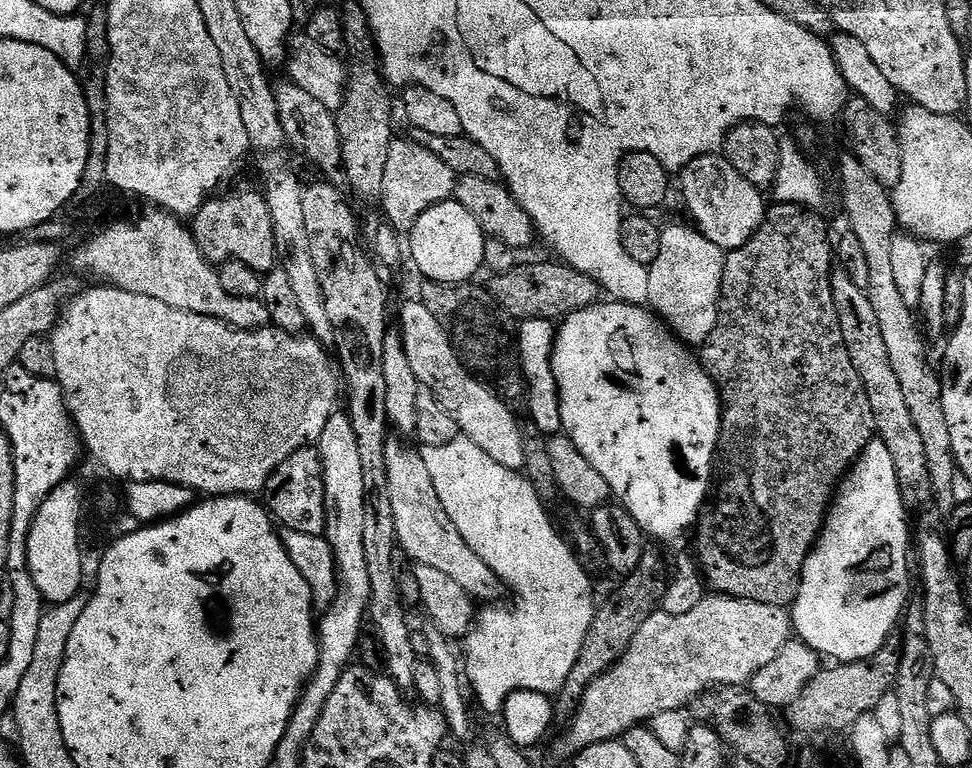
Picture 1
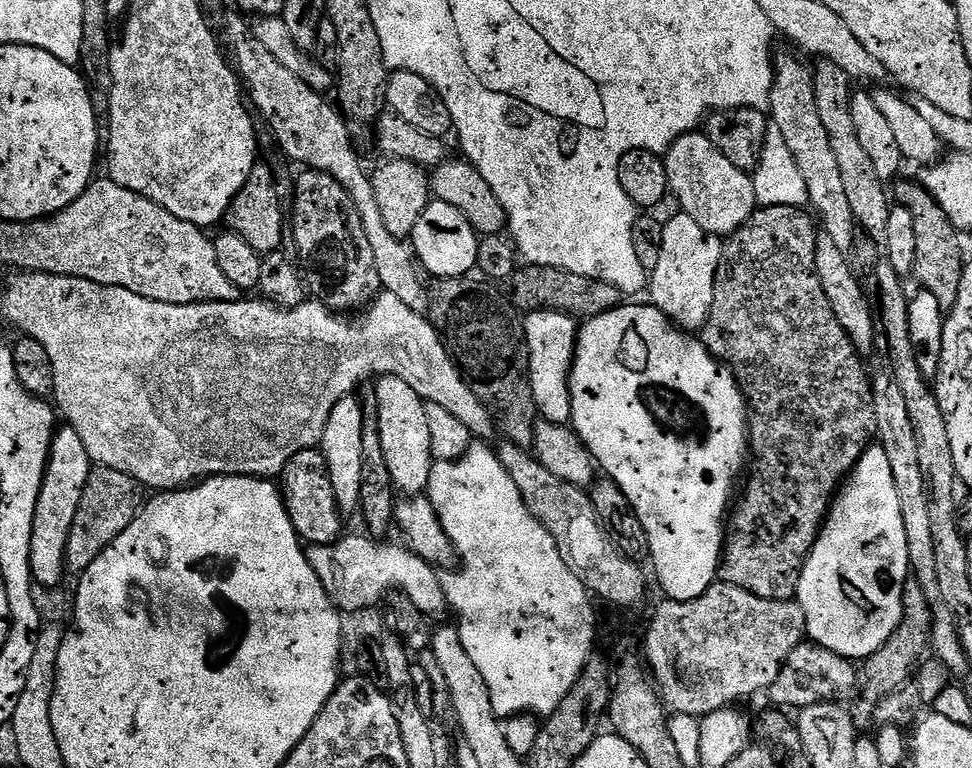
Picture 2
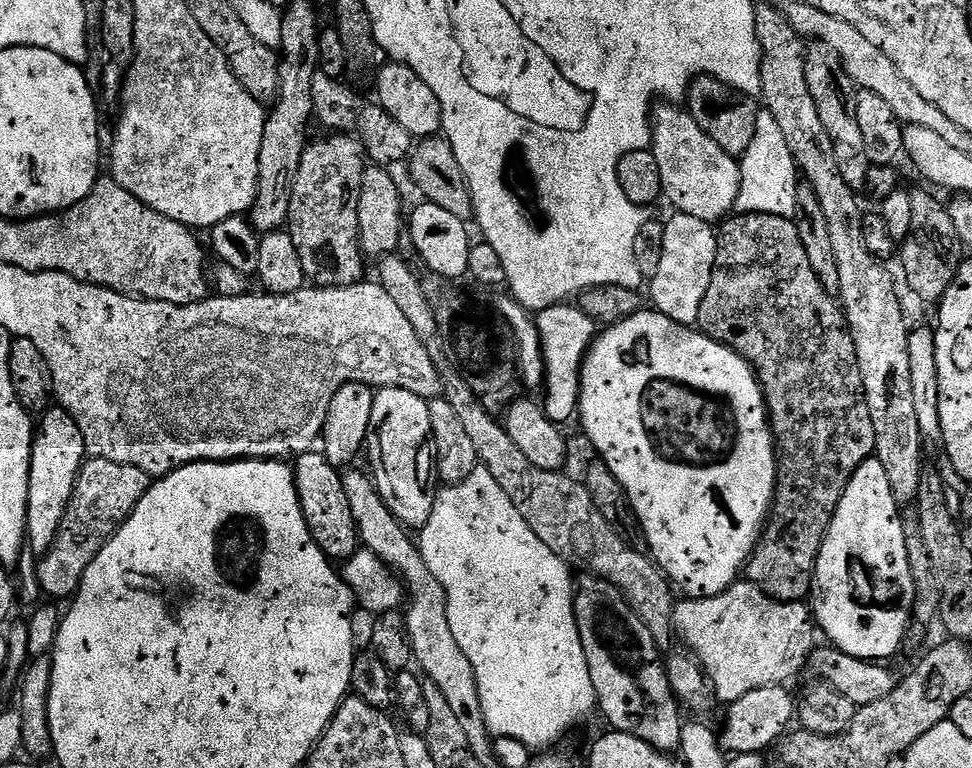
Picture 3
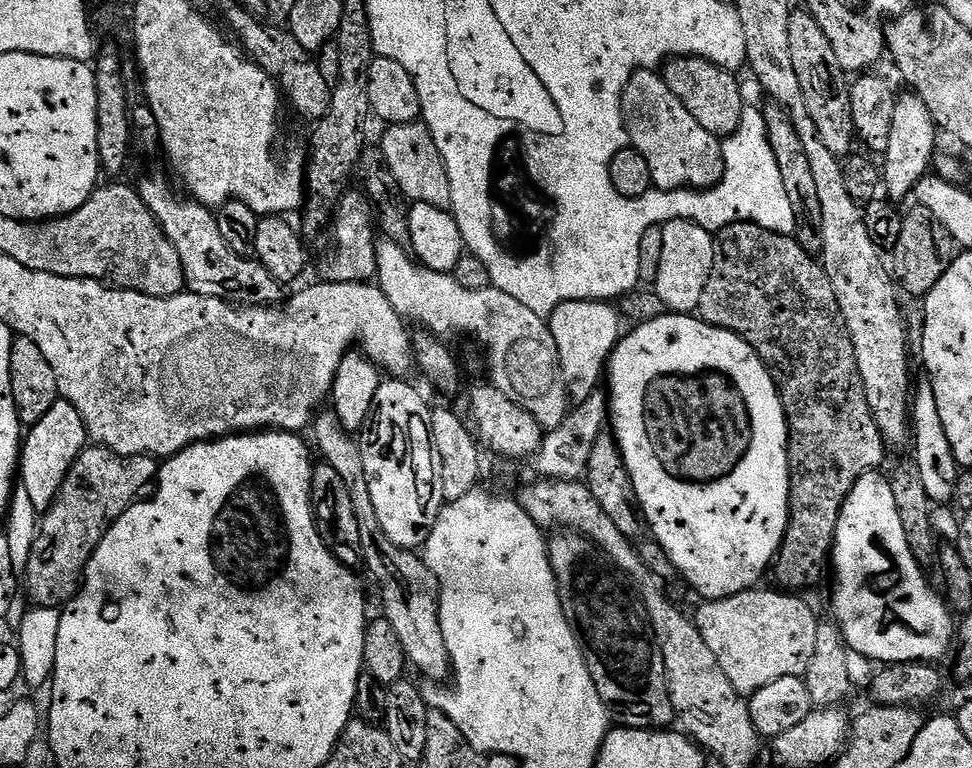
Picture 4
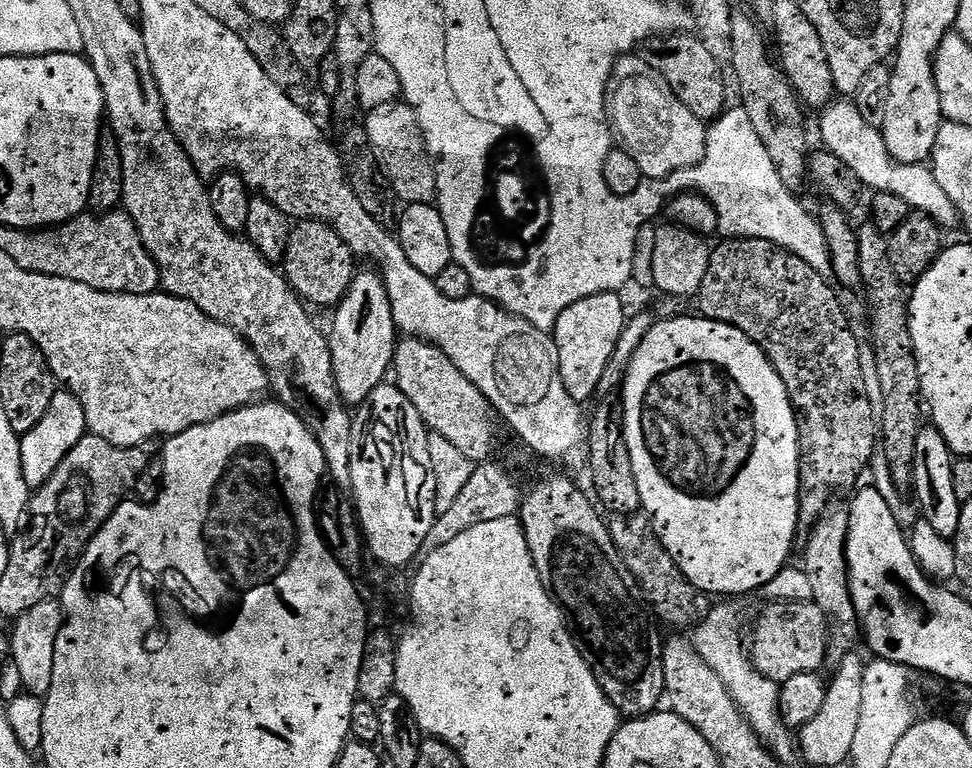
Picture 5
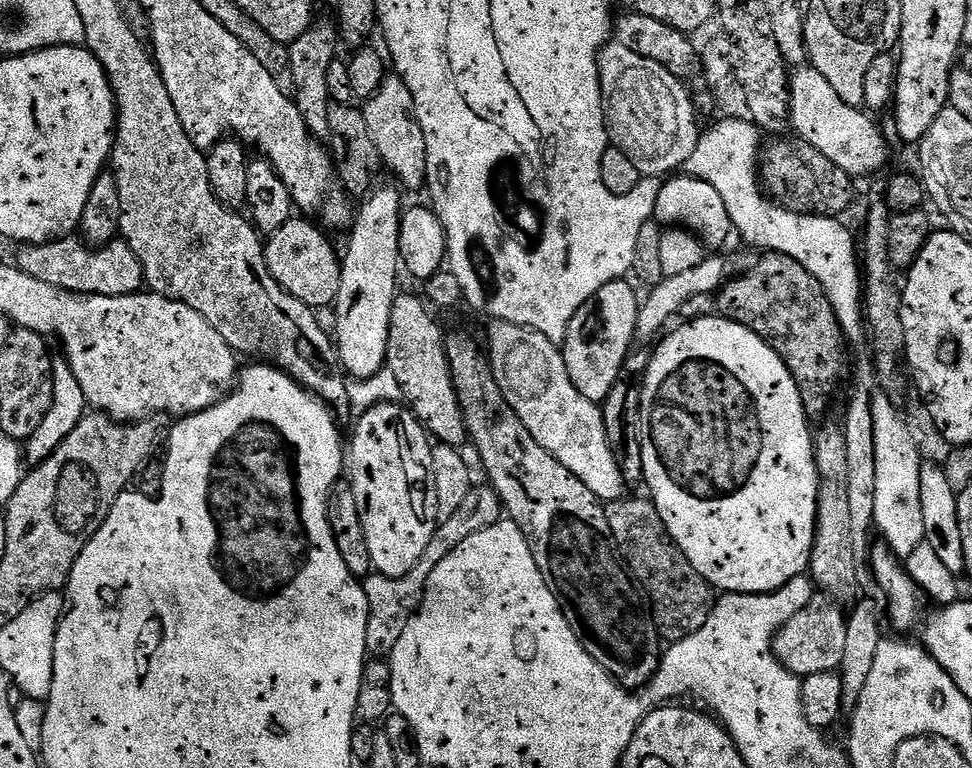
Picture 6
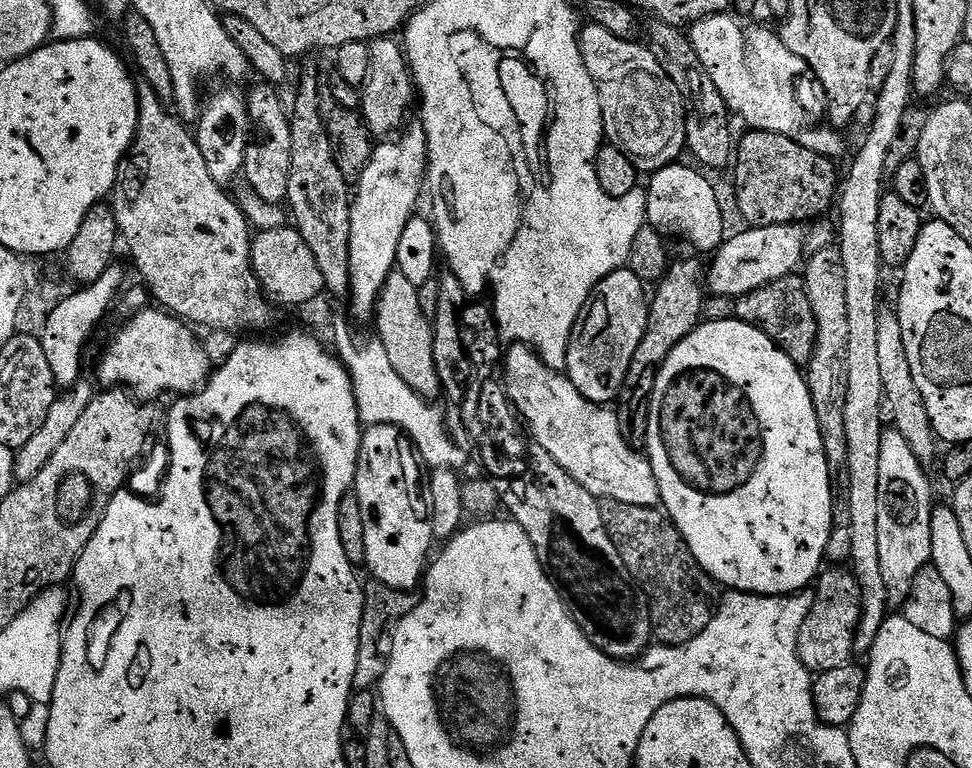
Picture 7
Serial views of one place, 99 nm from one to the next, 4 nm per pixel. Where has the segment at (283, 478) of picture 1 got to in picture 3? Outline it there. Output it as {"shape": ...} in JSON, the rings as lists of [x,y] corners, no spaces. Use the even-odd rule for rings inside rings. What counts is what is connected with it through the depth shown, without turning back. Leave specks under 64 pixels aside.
{"shape":[[[309,450],[301,452],[294,460],[298,502],[306,518],[306,526],[314,542],[333,562],[349,560],[358,551],[358,537],[354,516],[350,512],[349,499],[343,490],[341,469],[333,466],[323,451]]]}

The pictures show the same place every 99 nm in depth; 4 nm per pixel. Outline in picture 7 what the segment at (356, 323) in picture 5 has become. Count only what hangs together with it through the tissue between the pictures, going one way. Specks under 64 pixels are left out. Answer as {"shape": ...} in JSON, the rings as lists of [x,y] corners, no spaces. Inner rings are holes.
{"shape":[[[412,123],[395,138],[375,145],[369,164],[354,188],[350,214],[350,316],[353,321],[371,321],[375,317],[382,286],[386,286],[386,278],[398,264],[396,255],[402,230],[406,230],[406,222],[417,211],[416,203],[426,184],[428,139],[423,124]]]}

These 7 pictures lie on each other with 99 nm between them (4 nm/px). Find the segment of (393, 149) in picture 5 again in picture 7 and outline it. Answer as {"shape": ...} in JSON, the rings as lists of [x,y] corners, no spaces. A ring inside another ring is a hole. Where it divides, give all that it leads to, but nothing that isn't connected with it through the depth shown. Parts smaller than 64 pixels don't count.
{"shape":[[[381,38],[373,40],[370,44],[370,74],[368,80],[360,93],[359,113],[364,118],[366,126],[369,128],[373,137],[388,138],[393,134],[399,133],[405,127],[409,119],[408,107],[413,107],[418,93],[415,84],[412,83],[412,69],[408,66],[408,57],[399,43],[395,44],[395,39]]]}

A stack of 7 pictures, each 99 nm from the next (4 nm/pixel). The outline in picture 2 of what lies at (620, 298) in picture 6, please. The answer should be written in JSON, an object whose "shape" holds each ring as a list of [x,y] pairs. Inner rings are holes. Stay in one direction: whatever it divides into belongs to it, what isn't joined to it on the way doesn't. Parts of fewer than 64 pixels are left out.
{"shape":[[[542,310],[523,317],[524,337],[530,354],[530,390],[534,390],[534,406],[540,420],[571,425],[572,399],[570,374],[576,356],[577,321],[564,312]]]}

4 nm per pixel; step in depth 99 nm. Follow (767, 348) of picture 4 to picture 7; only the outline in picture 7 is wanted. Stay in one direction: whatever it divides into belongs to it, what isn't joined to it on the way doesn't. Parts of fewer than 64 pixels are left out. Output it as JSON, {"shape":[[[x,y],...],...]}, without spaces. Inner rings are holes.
{"shape":[[[793,274],[778,278],[776,282],[770,282],[739,297],[735,306],[735,319],[762,330],[762,334],[769,336],[798,366],[807,366],[812,361],[818,326],[814,322],[814,310],[810,308],[803,275]]]}

